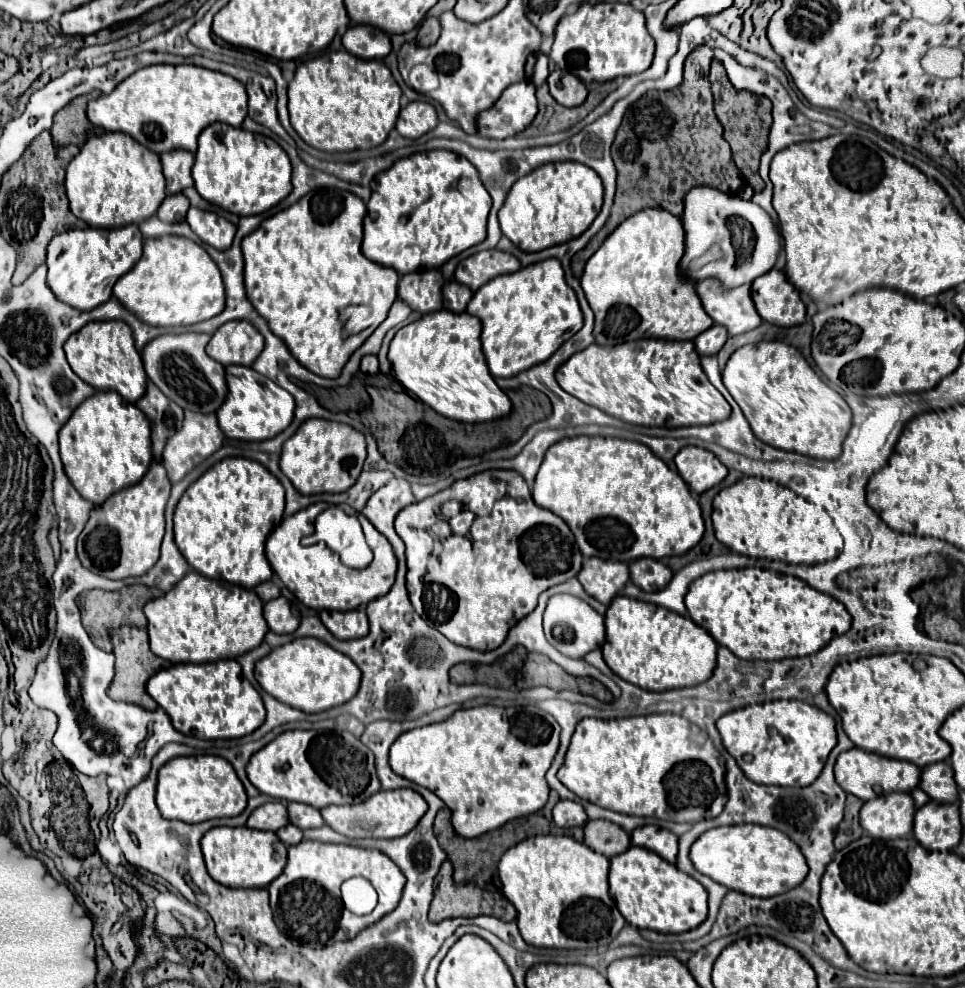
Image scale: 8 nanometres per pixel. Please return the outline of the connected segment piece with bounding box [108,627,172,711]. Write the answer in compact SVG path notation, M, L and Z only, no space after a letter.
M122 627L118 631L112 631L112 643L114 643L114 655L116 655L116 679L114 679L114 683L110 685L110 691L108 691L110 699L134 703L134 705L140 705L140 707L144 707L148 711L154 711L158 707L158 703L146 693L146 683L158 669L160 671L168 669L168 667L172 667L172 663L152 655L152 651L148 647L146 629Z

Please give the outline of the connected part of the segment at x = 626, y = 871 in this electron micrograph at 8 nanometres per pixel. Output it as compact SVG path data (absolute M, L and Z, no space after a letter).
M630 847L626 853L610 859L610 895L626 923L636 929L686 933L696 929L708 917L706 889L676 865L666 863L660 855L642 847Z

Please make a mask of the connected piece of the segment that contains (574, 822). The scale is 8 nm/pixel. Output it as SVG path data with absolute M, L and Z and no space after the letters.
M558 801L554 807L554 823L558 827L582 827L586 825L588 817L580 803L574 801Z

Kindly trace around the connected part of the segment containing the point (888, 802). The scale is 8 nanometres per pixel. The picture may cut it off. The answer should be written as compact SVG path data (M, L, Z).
M890 793L866 801L860 809L860 825L878 839L898 839L912 831L914 799L910 793Z

